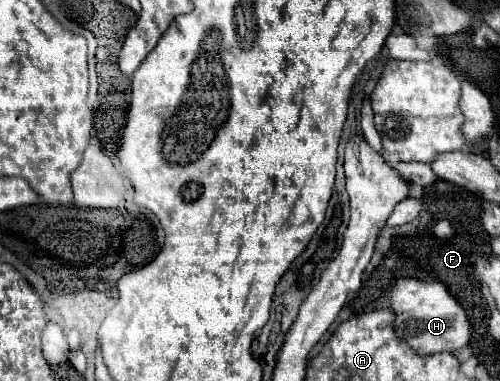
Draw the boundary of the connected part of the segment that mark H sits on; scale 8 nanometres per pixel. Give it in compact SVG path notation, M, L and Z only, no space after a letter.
M437 278L429 281L399 279L391 291L391 307L397 313L397 337L407 341L417 353L457 351L465 347L471 337L471 323L467 319L465 309Z

